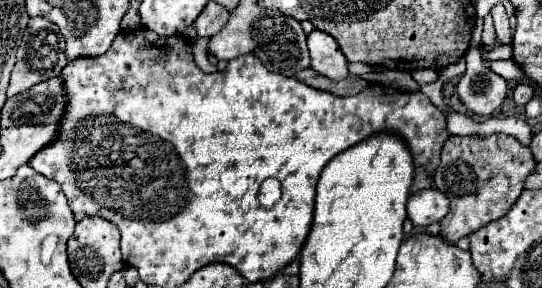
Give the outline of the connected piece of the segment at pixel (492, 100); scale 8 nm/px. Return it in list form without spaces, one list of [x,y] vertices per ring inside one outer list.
[[[477,47],[465,53],[467,71],[457,83],[457,95],[465,109],[475,117],[489,117],[507,97],[507,81],[493,73]]]

